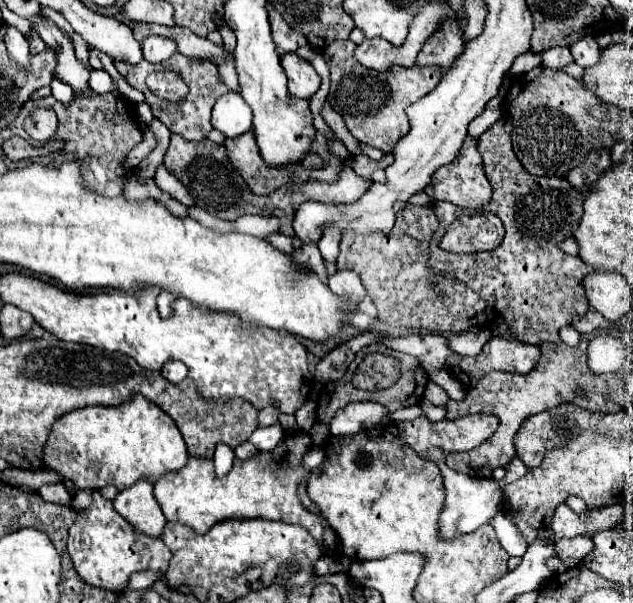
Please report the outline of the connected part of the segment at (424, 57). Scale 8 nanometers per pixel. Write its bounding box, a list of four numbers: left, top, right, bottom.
[416,21,466,73]

